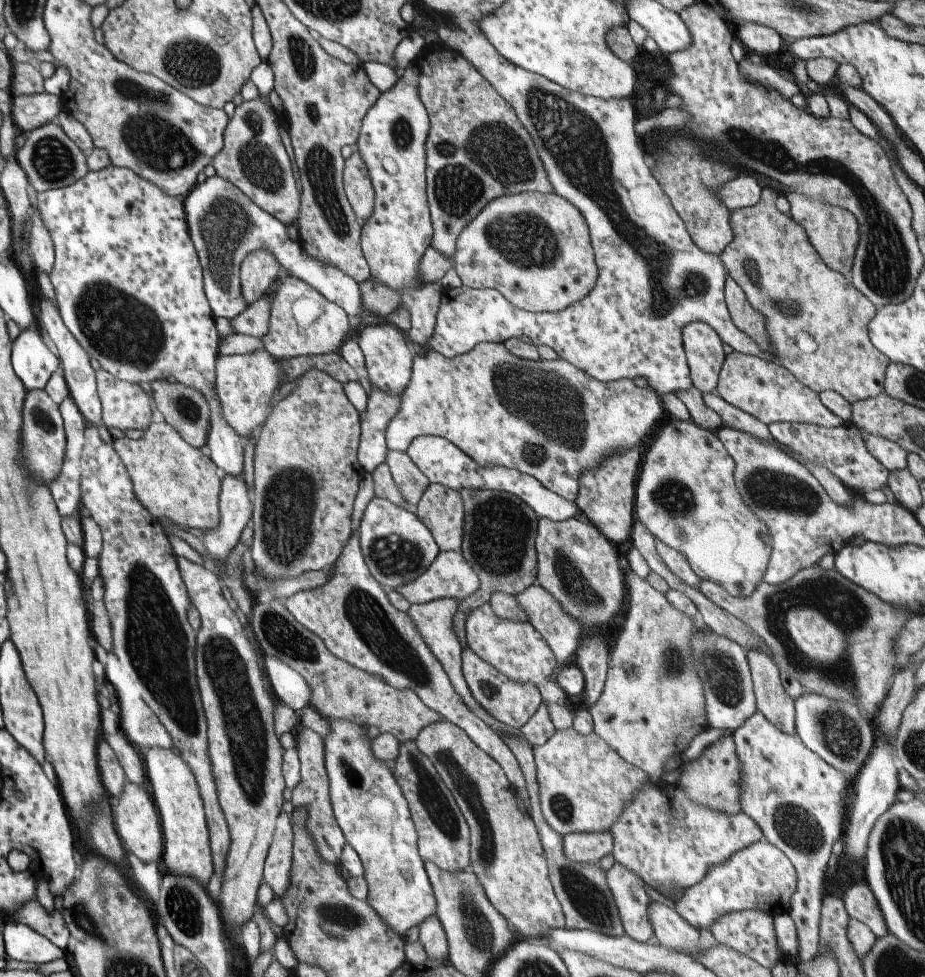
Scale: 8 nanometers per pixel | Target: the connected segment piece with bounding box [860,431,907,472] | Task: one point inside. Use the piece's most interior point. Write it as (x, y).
(890, 455)

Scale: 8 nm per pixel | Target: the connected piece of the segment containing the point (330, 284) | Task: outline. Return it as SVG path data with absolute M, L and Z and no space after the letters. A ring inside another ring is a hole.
M216 174L207 177L203 183L196 183L190 188L182 205L188 235L201 265L203 292L215 319L223 317L230 321L247 308L240 289L241 261L254 250L267 249L289 276L301 279L329 302L340 306L353 322L358 325L386 322L385 318L373 318L373 313L364 311L358 284L349 275L311 258L297 240L287 238L284 225L255 206L232 182Z

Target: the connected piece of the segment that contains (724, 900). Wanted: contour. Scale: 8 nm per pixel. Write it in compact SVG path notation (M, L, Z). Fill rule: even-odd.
M761 839L740 848L718 865L711 865L699 882L684 890L682 897L673 903L676 913L686 923L699 928L709 928L717 917L745 909L765 911L771 916L787 913L790 898L796 889L797 877L789 859L775 846Z

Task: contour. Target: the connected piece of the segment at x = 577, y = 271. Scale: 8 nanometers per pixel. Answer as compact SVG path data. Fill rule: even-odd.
M523 191L494 198L458 234L452 259L463 285L495 289L513 306L532 313L554 313L571 306L588 294L598 275L585 219L575 205L553 192Z

